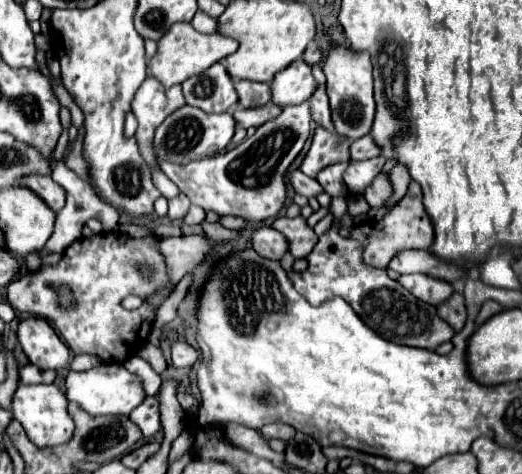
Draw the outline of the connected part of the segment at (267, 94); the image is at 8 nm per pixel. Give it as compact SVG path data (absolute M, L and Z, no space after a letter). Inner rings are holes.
M239 80L237 82L237 94L239 94L239 104L243 108L263 106L263 104L267 104L271 100L271 84Z

